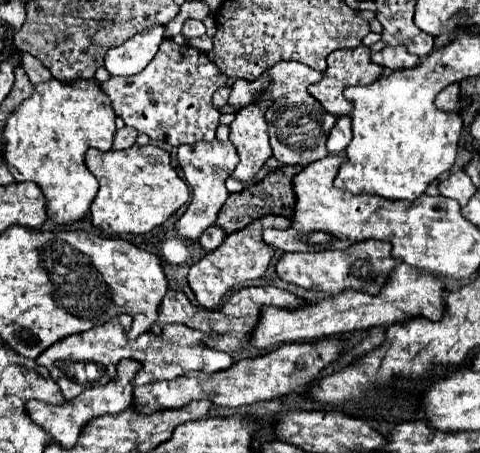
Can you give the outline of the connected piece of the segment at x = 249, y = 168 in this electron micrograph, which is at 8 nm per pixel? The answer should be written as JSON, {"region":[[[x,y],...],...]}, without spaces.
{"region":[[[271,101],[249,103],[235,115],[235,121],[231,123],[229,139],[237,147],[237,153],[241,157],[233,171],[233,177],[241,183],[251,181],[271,157],[269,133],[265,123],[265,111],[269,109],[269,105]]]}

